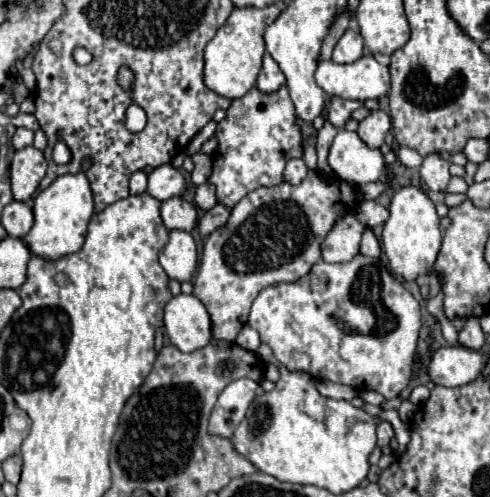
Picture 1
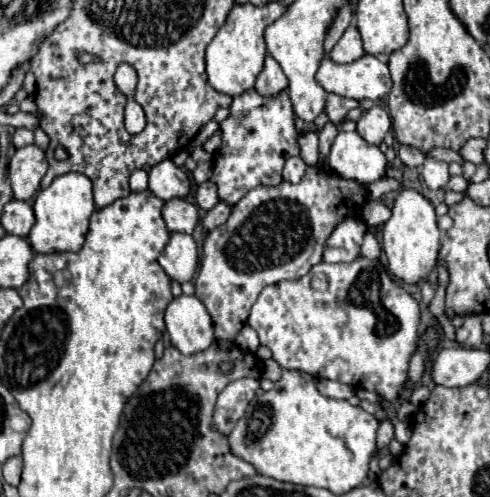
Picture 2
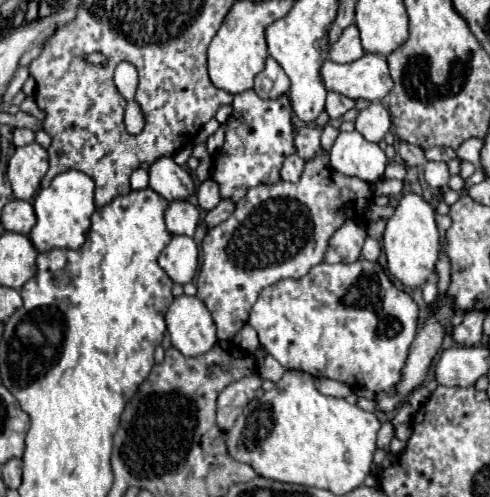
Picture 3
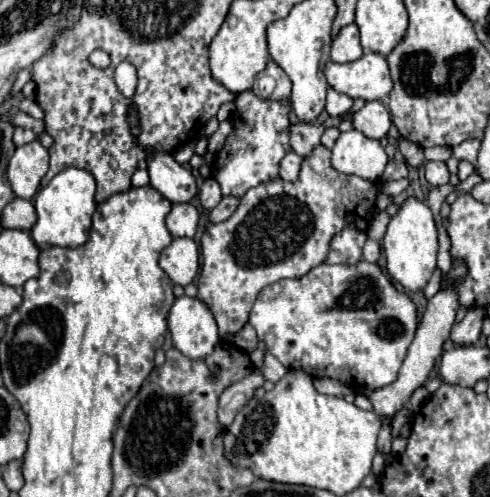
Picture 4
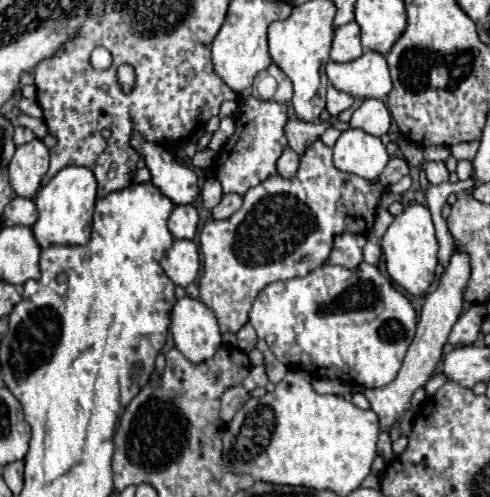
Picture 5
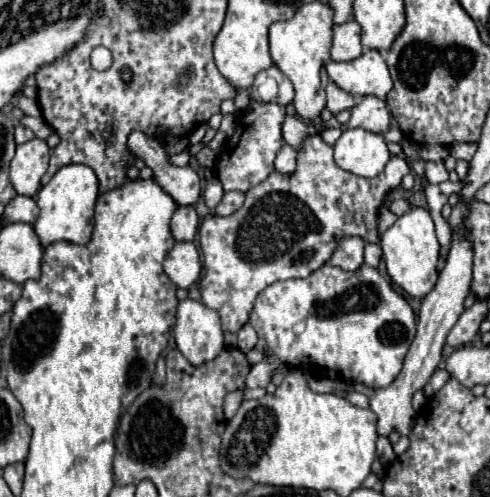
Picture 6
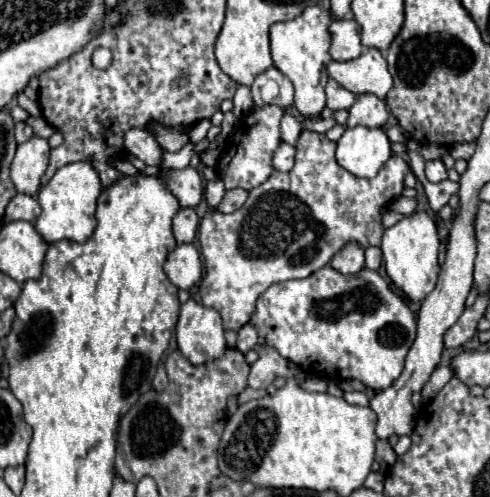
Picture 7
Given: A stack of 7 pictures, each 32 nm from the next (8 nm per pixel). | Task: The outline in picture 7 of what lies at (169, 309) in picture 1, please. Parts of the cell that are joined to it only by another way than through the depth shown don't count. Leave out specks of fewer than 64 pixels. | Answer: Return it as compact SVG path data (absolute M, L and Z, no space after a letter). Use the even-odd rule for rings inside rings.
M190 298L180 306L176 342L178 350L196 366L216 360L226 350L220 314Z

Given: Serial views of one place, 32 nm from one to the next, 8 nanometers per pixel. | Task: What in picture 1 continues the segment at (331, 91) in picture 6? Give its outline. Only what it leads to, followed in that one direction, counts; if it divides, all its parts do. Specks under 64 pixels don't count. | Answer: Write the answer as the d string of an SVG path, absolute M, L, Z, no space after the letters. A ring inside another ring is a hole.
M330 98L330 110L328 110L328 120L336 128L344 128L356 108L362 108L364 102L352 102L352 100L340 100L340 98Z

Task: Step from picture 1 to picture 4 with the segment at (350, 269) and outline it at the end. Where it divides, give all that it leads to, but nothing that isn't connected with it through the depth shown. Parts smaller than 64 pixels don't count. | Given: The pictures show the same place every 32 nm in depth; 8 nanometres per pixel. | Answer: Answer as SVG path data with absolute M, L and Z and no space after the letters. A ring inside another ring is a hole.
M360 260L352 266L346 264L320 264L306 276L294 280L280 280L264 288L252 310L250 320L258 338L264 340L266 350L276 356L288 370L304 370L314 378L334 378L352 388L378 390L398 378L398 370L406 358L408 346L414 340L418 326L416 304L394 288L390 278L378 264Z

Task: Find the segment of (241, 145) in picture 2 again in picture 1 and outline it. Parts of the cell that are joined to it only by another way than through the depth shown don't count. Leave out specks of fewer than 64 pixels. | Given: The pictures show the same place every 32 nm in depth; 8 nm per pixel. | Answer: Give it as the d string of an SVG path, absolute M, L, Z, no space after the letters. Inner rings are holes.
M256 86L250 94L232 100L226 118L216 130L218 150L212 158L212 174L208 182L216 188L218 204L234 208L248 192L260 186L276 186L284 182L284 166L290 158L302 158L302 132L296 124L294 104L288 88L282 86L272 94L260 92Z

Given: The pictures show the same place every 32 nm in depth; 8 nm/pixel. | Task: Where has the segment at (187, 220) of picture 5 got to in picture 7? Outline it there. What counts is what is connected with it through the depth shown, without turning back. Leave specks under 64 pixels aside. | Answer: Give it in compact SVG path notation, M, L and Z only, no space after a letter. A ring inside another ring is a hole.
M180 208L174 218L172 218L172 232L178 244L184 242L192 242L196 238L196 230L198 230L198 216L194 212L194 208Z

